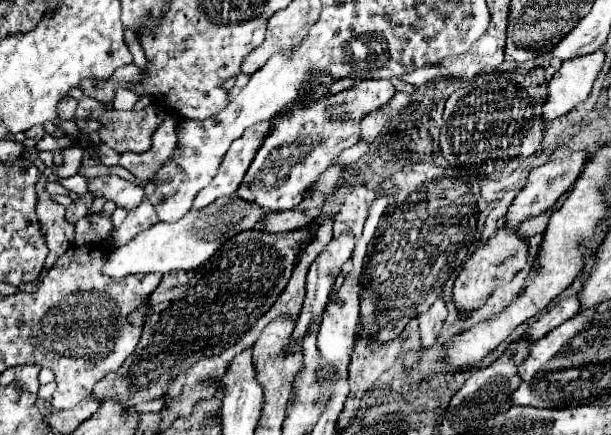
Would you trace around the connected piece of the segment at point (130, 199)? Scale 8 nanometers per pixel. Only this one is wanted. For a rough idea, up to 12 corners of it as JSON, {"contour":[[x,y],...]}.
{"contour":[[118,175],[88,179],[88,193],[132,211],[142,187]]}

